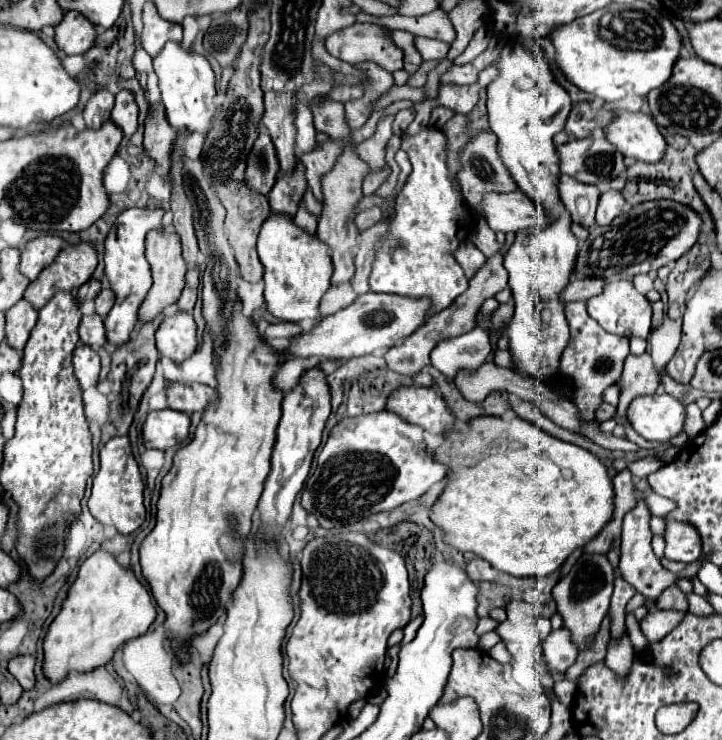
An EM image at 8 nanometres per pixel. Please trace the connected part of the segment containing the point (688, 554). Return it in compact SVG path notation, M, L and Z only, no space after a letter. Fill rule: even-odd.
M668 520L666 522L664 542L666 542L664 556L668 560L690 564L690 562L694 562L694 560L698 560L702 556L700 534L690 524Z

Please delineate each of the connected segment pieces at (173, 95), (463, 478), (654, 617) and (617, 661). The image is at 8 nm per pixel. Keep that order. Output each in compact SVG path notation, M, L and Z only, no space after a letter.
M168 42L162 52L154 58L154 70L158 74L158 86L162 92L162 102L166 106L166 118L178 134L202 134L208 136L216 118L216 78L210 62L194 54L190 48L184 48L176 42Z
M480 416L472 422L468 422L468 432L462 434L462 432L448 432L446 436L446 442L436 448L436 458L440 462L444 462L450 472L448 472L448 484L438 500L438 504L432 508L432 520L436 522L436 526L440 526L444 530L444 540L458 548L458 550L464 550L464 552L474 552L476 556L484 558L492 568L500 570L500 572L506 572L506 574L512 574L512 576L518 576L518 578L526 578L526 576L550 576L552 572L556 572L562 562L578 548L586 546L590 540L596 538L596 534L612 520L612 514L614 514L614 484L612 484L612 478L608 474L608 468L600 462L598 456L594 456L590 450L586 448L580 448L576 444L570 444L570 442L564 442L564 440L558 440L550 434L546 434L544 430L540 430L536 424L528 422L528 420L522 420L522 418L514 418L514 420L502 420L502 418L496 418L496 416Z
M653 609L640 622L640 628L650 642L656 642L656 640L662 640L666 634L669 634L670 630L682 621L682 616L686 616L686 612Z
M624 636L620 642L612 642L608 644L608 654L604 664L620 678L628 676L628 672L632 670L632 660L634 660L634 650L632 644L628 640L628 636Z

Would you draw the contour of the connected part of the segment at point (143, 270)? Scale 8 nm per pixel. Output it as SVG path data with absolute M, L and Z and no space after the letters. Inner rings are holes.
M128 208L122 214L118 214L114 226L110 228L106 240L104 240L104 276L110 282L112 292L116 294L116 302L112 310L108 312L104 326L106 326L106 338L112 344L124 344L130 338L130 332L134 330L138 322L138 306L142 304L144 296L150 290L152 278L150 278L150 266L144 258L144 236L150 230L164 230L162 224L164 210L162 208Z

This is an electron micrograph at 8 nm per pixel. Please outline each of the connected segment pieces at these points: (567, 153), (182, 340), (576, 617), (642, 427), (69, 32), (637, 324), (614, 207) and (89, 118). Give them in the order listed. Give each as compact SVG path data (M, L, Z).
M594 134L584 140L570 140L556 150L560 170L584 184L606 182L626 172L622 154L612 148L602 134Z
M176 310L168 314L156 330L156 348L176 364L184 362L196 350L196 322L192 314Z
M582 554L580 560L572 566L568 576L564 576L554 588L552 598L556 602L556 608L564 620L564 628L570 630L572 642L576 644L578 652L592 646L602 618L610 610L610 596L612 596L612 582L614 582L614 568L610 566L608 558L604 554Z
M656 392L632 400L628 420L646 440L666 442L684 432L686 406L666 392Z
M70 10L64 14L62 22L56 26L56 44L66 54L84 54L96 42L96 28L94 24L80 16L80 12Z
M614 280L614 282L608 282L604 294L600 296L594 296L588 300L588 314L598 320L598 324L612 332L612 334L620 334L620 336L626 336L626 338L632 338L632 336L638 336L638 338L648 338L650 334L650 328L652 328L652 306L648 302L646 296L642 296L634 286L632 282L628 280Z
M608 190L600 196L600 204L596 210L596 224L598 226L608 226L616 216L622 214L624 198L618 190Z
M108 90L96 92L96 94L90 98L90 102L86 104L86 108L84 108L86 128L98 130L98 128L110 118L112 108L114 108L114 94L110 94Z

